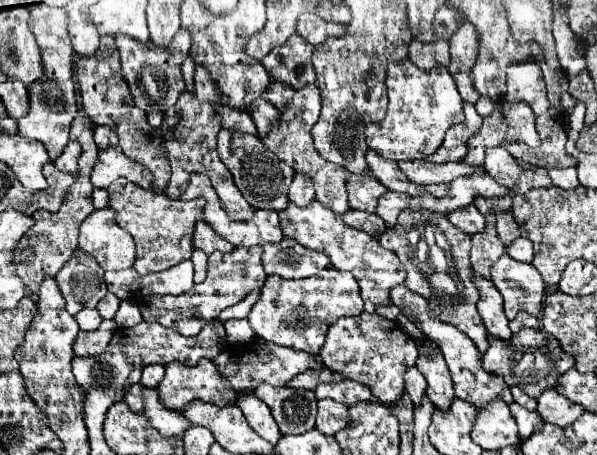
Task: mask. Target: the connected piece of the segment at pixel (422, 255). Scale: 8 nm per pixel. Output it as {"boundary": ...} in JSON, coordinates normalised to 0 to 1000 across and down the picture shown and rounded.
{"boundary":[[[682,459],[668,468],[668,481],[655,503],[635,516],[635,534],[638,543],[655,547],[668,565],[682,600],[678,626],[719,662],[729,697],[762,714],[769,727],[789,741],[802,776],[812,776],[819,763],[816,723],[809,719],[809,705],[796,679],[802,662],[802,635],[789,618],[792,596],[786,582],[789,521],[762,503],[762,495],[755,495],[745,473],[735,473],[732,486],[729,468]]]}

